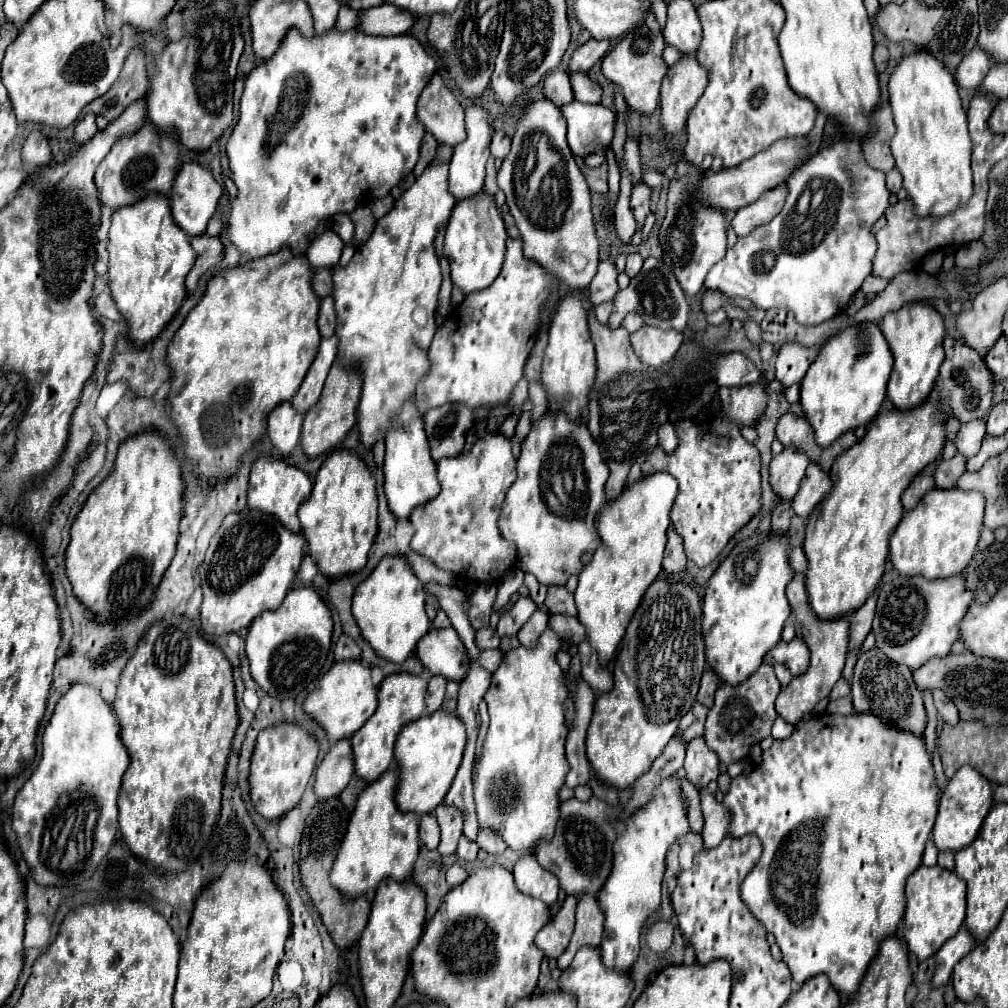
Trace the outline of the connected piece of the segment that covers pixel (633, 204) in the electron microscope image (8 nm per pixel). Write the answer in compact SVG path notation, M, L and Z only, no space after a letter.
M646 184L634 186L632 196L630 196L630 210L636 218L638 230L642 230L642 226L646 222L646 216L650 214L650 188Z

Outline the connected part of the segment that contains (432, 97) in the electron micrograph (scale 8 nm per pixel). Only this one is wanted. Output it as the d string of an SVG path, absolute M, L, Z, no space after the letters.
M434 78L426 84L420 102L418 102L418 120L426 126L426 132L434 134L440 144L456 146L458 140L464 140L464 108L456 100L454 92L442 84L442 78Z

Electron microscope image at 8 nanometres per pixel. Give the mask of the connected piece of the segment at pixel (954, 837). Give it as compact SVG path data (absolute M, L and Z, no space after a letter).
M970 764L962 766L952 780L948 782L948 786L942 792L940 798L940 808L938 808L938 816L936 816L936 824L934 824L934 842L938 846L938 850L960 850L964 846L968 846L980 832L982 822L986 818L986 814L990 812L994 800L992 800L992 784L988 778L980 776L980 772L976 768L972 768Z

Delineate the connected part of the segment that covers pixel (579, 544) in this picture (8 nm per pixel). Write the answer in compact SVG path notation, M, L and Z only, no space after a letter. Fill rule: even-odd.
M546 412L542 420L532 424L532 430L528 438L522 444L522 454L518 458L518 478L508 488L506 498L502 502L502 514L500 514L500 530L508 540L516 540L518 548L518 566L522 572L532 572L542 584L566 584L566 580L572 574L578 574L582 570L582 556L590 550L596 550L600 544L600 534L596 530L596 518L606 504L604 496L604 484L608 478L608 464L604 462L598 444L590 436L588 428L584 428L580 422L572 422L566 414ZM554 444L572 444L580 450L582 458L582 470L590 478L588 482L588 510L584 516L569 518L550 514L548 504L544 502L542 492L542 480L540 472L546 460L546 454Z

